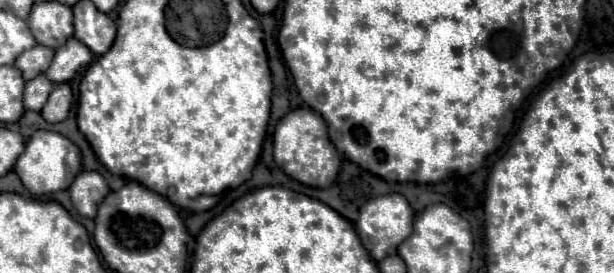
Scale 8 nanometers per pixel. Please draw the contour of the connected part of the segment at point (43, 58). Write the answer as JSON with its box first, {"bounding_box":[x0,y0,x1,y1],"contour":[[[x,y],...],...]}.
{"bounding_box":[16,45,54,81],"contour":[[[36,45],[36,47],[28,49],[28,51],[24,51],[24,53],[16,59],[16,67],[24,73],[24,79],[28,81],[28,79],[34,79],[36,75],[44,73],[46,67],[50,67],[52,57],[54,57],[54,49]]]}

